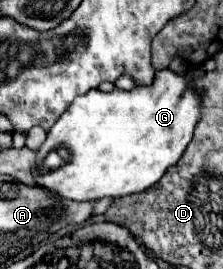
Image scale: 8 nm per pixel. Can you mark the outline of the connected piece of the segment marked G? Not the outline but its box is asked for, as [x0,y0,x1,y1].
[33,66,205,202]

